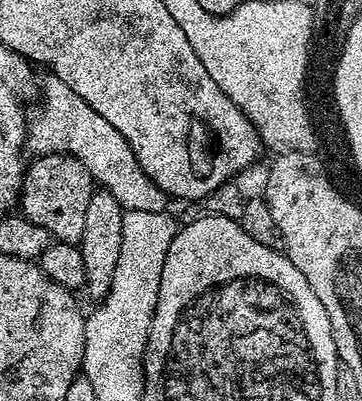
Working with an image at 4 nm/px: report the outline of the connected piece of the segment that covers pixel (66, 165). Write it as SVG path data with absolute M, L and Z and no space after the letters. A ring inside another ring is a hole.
M65 153L40 155L27 166L26 175L22 178L20 211L28 221L43 226L57 242L77 244L84 233L84 216L88 209L88 201L94 196L95 190L94 178L76 157Z

